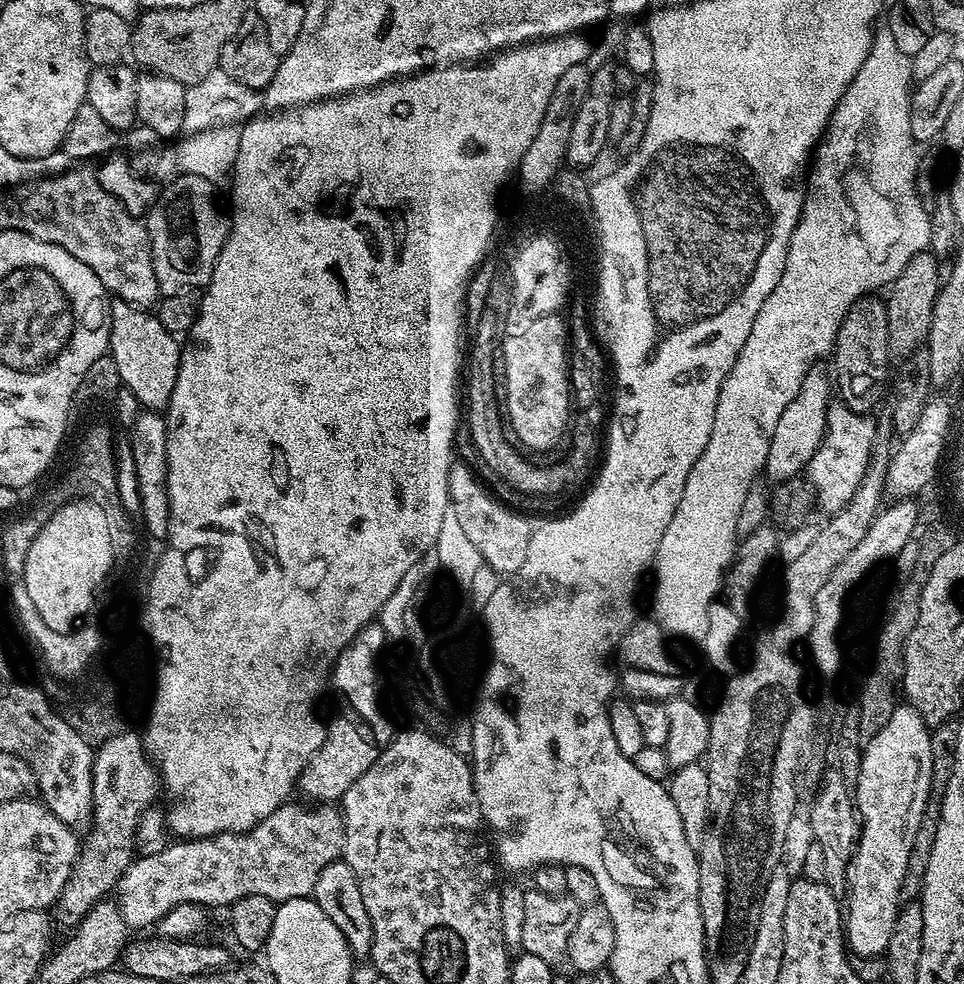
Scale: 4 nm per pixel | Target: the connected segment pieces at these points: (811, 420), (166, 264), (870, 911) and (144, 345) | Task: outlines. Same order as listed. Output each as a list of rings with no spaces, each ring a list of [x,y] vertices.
[[[819,370],[809,372],[804,382],[804,389],[794,398],[786,410],[782,410],[782,418],[778,418],[778,426],[774,426],[774,434],[770,438],[770,450],[766,454],[763,475],[769,476],[772,482],[783,482],[796,477],[805,471],[806,465],[818,450],[824,437],[824,416],[828,412],[830,380]]]
[[[185,172],[159,189],[154,206],[146,217],[152,243],[152,265],[161,293],[165,296],[203,289],[214,274],[218,254],[228,237],[229,217],[216,201],[217,185],[206,178]]]
[[[907,702],[897,703],[890,722],[863,745],[860,769],[854,778],[860,838],[848,867],[846,944],[860,956],[880,958],[888,951],[890,934],[894,934],[910,850],[932,792],[932,732],[916,708]]]
[[[113,299],[112,321],[110,322],[110,338],[108,352],[114,366],[118,366],[120,383],[138,398],[141,409],[164,410],[170,402],[170,394],[174,394],[174,382],[178,382],[180,354],[182,344],[162,326],[162,322],[151,311],[137,308],[125,300]]]

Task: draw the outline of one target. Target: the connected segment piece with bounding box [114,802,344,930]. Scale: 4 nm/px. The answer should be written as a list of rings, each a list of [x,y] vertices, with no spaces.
[[[289,802],[282,805],[278,810],[274,810],[274,814],[270,814],[270,818],[260,820],[249,832],[172,842],[176,844],[169,843],[162,850],[149,856],[137,855],[114,889],[116,905],[119,906],[129,929],[148,928],[151,924],[152,927],[159,925],[160,919],[170,914],[174,906],[183,904],[198,904],[208,910],[217,904],[224,910],[238,902],[238,898],[250,894],[262,894],[262,898],[270,898],[277,902],[303,896],[311,897],[318,882],[318,874],[322,874],[326,866],[341,859],[344,850],[344,817],[341,809],[332,804],[300,804]]]

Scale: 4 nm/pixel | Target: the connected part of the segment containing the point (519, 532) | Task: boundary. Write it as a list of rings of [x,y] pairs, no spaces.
[[[460,462],[453,463],[448,469],[448,502],[455,511],[464,533],[474,542],[475,549],[481,552],[481,558],[499,573],[507,578],[526,562],[526,550],[530,546],[530,538],[534,527],[533,521],[524,516],[515,516],[500,500],[495,500],[482,485],[476,481],[476,476]]]

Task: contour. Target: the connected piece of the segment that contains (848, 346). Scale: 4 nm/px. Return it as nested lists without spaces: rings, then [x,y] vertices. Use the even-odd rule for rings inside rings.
[[[865,294],[860,297],[859,300],[855,300],[854,303],[850,306],[850,310],[844,315],[844,320],[840,323],[840,329],[838,330],[838,334],[836,335],[836,343],[834,345],[834,357],[836,356],[836,380],[834,376],[834,384],[840,387],[840,396],[839,399],[846,405],[850,410],[854,410],[855,412],[862,412],[865,414],[871,413],[873,410],[872,407],[875,406],[876,403],[879,402],[880,399],[885,399],[886,389],[890,384],[890,372],[888,376],[888,360],[890,361],[890,353],[888,350],[888,305],[885,303],[883,299],[880,300],[876,294]]]

